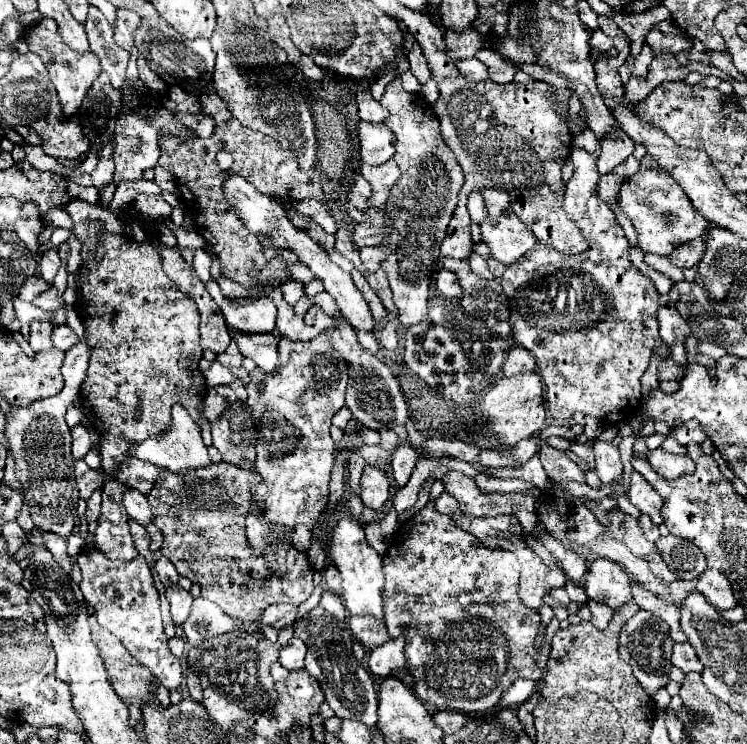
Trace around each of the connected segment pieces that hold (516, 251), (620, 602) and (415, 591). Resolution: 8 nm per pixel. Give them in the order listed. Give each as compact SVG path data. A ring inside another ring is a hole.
M481 191L489 215L479 225L483 243L489 247L491 257L511 265L529 251L537 239L513 213L509 195L505 191Z
M595 559L585 575L585 593L589 599L619 611L633 601L629 575L609 559Z
M430 500L421 511L417 511L415 515L411 515L407 521L403 521L399 525L399 529L395 531L387 553L383 555L383 573L385 573L385 625L387 633L391 639L397 639L399 635L405 639L405 657L407 657L407 669L413 675L413 687L411 691L427 705L431 705L433 709L439 711L461 711L461 713L479 713L479 711L487 711L493 705L499 703L501 695L513 685L515 679L525 677L525 679L541 679L541 669L539 665L543 665L547 659L541 659L539 651L533 645L533 639L537 635L539 629L539 613L533 609L527 609L521 599L517 597L517 587L519 587L519 573L521 573L521 565L517 561L517 557L511 551L501 551L501 547L497 551L489 551L489 547L485 547L477 537L469 535L467 531L463 531L461 527L457 527L457 523L443 513L437 513L437 509L433 507Z

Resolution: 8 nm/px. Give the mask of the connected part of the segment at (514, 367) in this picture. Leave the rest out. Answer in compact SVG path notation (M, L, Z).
M513 347L503 365L503 375L513 377L517 373L531 373L535 369L535 359L523 347Z

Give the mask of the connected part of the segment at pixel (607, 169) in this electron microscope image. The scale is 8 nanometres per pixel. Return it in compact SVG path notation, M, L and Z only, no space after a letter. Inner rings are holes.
M617 129L617 137L602 137L599 139L599 143L601 151L597 167L601 175L611 173L613 167L617 167L619 163L623 163L633 153L633 141L623 131L619 131L619 129Z

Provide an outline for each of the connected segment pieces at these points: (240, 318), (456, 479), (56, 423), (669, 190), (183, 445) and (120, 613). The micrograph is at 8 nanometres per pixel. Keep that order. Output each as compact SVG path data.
M217 281L207 283L207 291L213 297L213 301L221 307L227 327L231 331L241 333L269 333L275 329L275 305L271 299L261 297L255 301L241 301L241 299L227 299L223 297Z
M449 471L439 481L445 485L445 491L461 503L461 511L467 517L495 517L517 513L519 505L525 505L527 511L535 511L535 501L539 489L533 489L529 495L501 495L501 493L481 493L475 481L459 471Z
M65 307L65 315L66 324L79 337L79 343L65 353L65 361L63 361L65 387L57 395L35 401L27 407L13 407L13 413L7 417L5 423L5 437L15 457L15 475L25 487L25 503L29 505L35 523L45 523L45 525L37 525L39 529L57 533L61 537L71 535L71 529L75 525L75 509L79 501L79 489L75 485L75 475L73 475L71 435L65 423L65 411L73 403L73 399L77 399L79 385L85 379L85 371L89 363L89 343L87 343L87 331L83 319L70 307Z
M649 155L641 159L639 171L623 181L619 191L619 205L631 219L639 235L639 247L645 253L669 257L677 247L681 247L681 243L701 237L709 229L709 221L689 203L685 191L681 191L673 175L659 167L659 163Z
M173 405L171 415L173 415L173 427L169 427L159 437L151 437L149 441L143 441L141 445L131 447L129 449L129 455L139 457L143 461L157 463L161 467L167 467L171 473L185 473L189 469L209 467L211 465L211 459L209 459L207 447L201 441L201 429L195 425L195 421L189 417L189 413L181 405Z
M89 547L79 553L77 563L81 565L83 579L79 583L87 605L95 609L95 617L99 625L109 629L125 649L153 675L161 685L181 685L185 667L181 661L169 651L167 637L161 625L161 609L159 609L159 591L155 589L153 575L145 561L133 561L125 565L125 561L111 561L101 555L101 551Z

